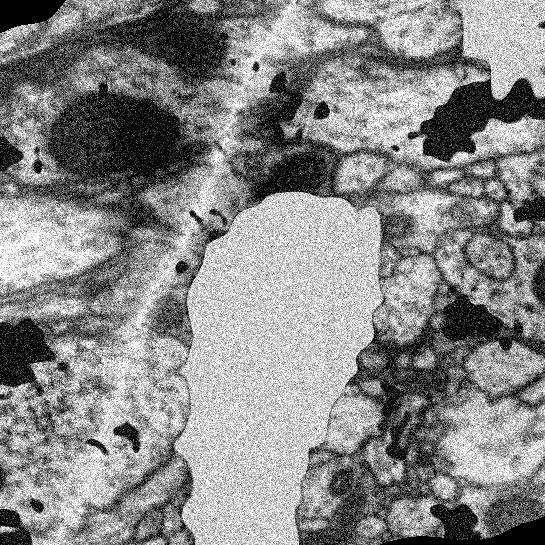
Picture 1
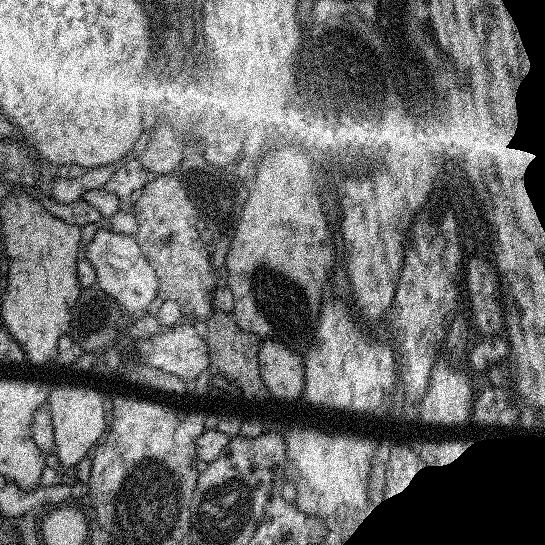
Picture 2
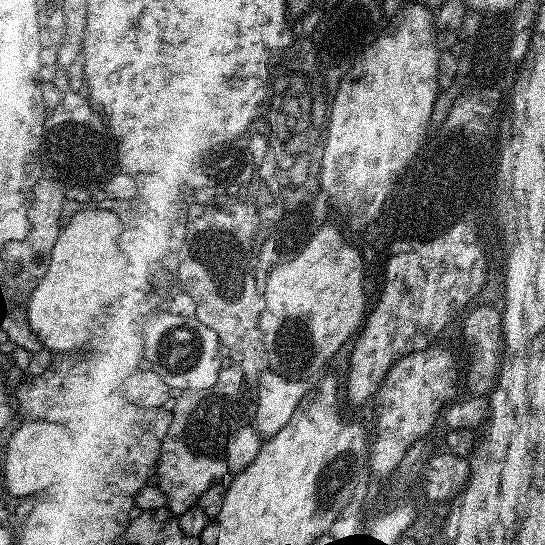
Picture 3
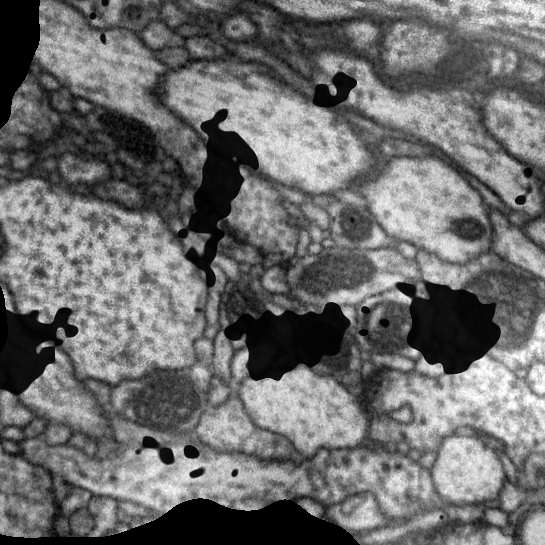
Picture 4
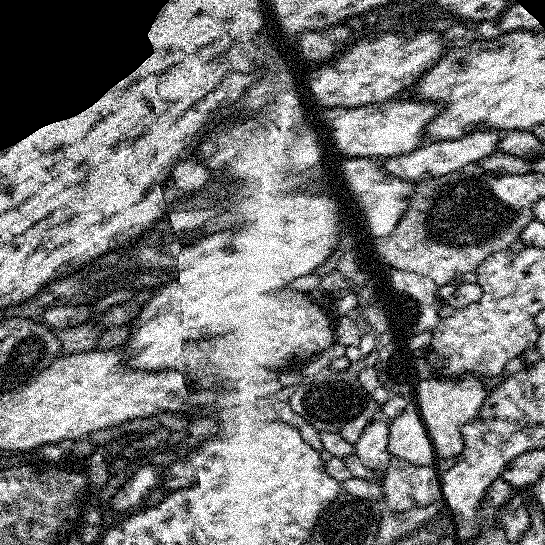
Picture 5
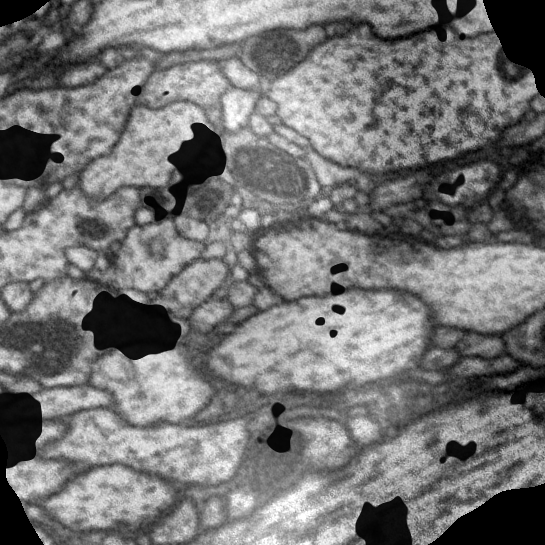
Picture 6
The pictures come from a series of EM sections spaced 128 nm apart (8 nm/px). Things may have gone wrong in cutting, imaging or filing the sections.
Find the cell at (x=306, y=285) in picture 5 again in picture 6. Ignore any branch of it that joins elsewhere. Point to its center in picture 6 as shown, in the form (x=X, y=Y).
(x=266, y=298)

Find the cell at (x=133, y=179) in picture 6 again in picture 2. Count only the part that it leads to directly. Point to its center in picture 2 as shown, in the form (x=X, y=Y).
(x=43, y=279)

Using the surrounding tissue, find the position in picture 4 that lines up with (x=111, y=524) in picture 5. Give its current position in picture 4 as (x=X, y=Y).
(x=51, y=181)

